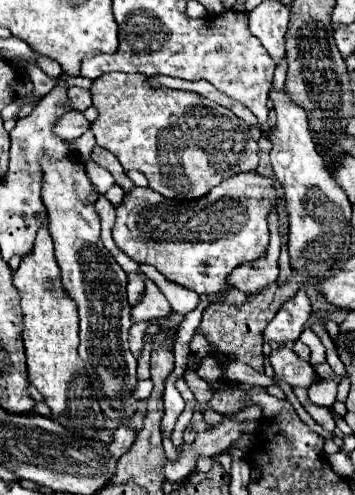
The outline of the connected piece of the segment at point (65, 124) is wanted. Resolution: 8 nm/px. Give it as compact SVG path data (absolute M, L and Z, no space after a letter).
M67 112L59 122L57 122L57 136L65 140L77 140L91 128L89 120L83 116L83 112Z

